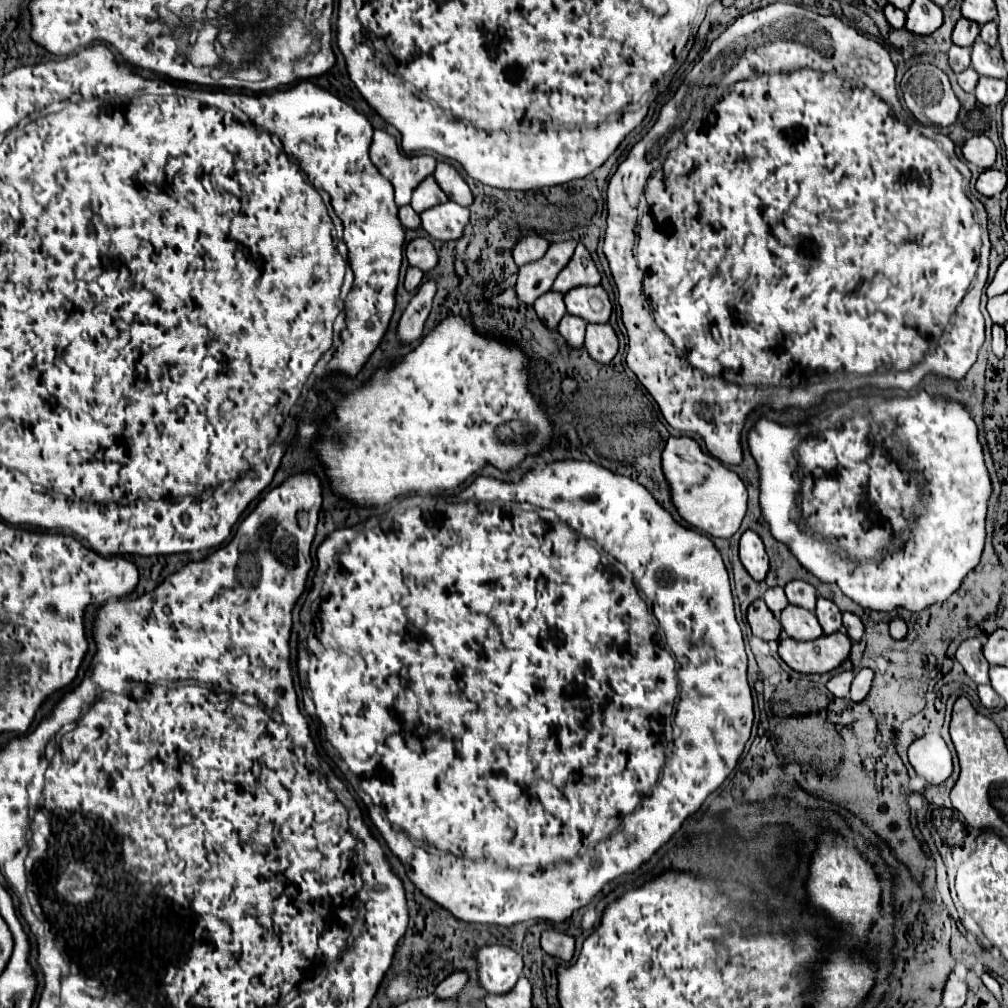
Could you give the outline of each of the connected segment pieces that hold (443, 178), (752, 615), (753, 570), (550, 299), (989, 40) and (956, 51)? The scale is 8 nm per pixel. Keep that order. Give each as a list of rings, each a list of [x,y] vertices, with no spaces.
[[[438,162],[434,178],[438,182],[438,186],[446,192],[446,196],[462,206],[470,206],[472,204],[472,192],[468,188],[468,184],[464,182],[464,178],[456,172],[456,168],[452,168],[446,162]]]
[[[756,600],[750,608],[748,608],[748,622],[752,628],[752,634],[760,640],[780,640],[780,632],[782,626],[778,622],[778,618],[770,612],[770,608],[764,604],[764,600]]]
[[[750,530],[742,534],[742,538],[740,538],[740,560],[746,568],[746,572],[756,582],[766,580],[770,564],[768,564],[768,554],[766,554],[764,544],[762,544],[758,534],[754,534]]]
[[[546,292],[542,298],[538,298],[538,302],[534,302],[534,312],[538,314],[538,318],[550,328],[556,330],[562,316],[566,314],[566,306],[562,302],[562,294],[558,292]]]
[[[986,22],[980,30],[980,38],[988,44],[988,46],[996,46],[998,42],[998,30],[996,30],[996,22]]]
[[[952,46],[948,52],[948,64],[950,68],[960,74],[962,70],[970,68],[970,48],[960,48],[960,46]]]

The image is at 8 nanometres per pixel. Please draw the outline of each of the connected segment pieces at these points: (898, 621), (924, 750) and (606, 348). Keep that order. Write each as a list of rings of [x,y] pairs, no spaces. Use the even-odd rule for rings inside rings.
[[[894,618],[894,620],[890,622],[890,636],[892,636],[894,640],[902,640],[902,638],[906,636],[906,624],[904,624],[902,618]]]
[[[926,734],[908,748],[908,758],[918,776],[930,784],[942,784],[952,774],[952,756],[940,734]]]
[[[588,324],[586,328],[586,342],[584,348],[588,350],[590,358],[600,364],[608,364],[618,352],[618,338],[610,324]]]

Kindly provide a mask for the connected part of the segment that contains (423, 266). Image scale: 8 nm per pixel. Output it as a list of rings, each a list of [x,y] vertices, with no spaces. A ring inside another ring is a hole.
[[[416,238],[406,246],[406,256],[410,266],[420,268],[422,272],[430,272],[438,264],[438,252],[426,238]]]

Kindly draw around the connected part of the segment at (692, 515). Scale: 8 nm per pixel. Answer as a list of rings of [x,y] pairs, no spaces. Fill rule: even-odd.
[[[668,438],[662,452],[662,472],[670,486],[670,498],[682,520],[704,530],[710,536],[730,540],[746,514],[746,486],[728,466],[714,456],[706,456],[700,446],[688,438]]]

